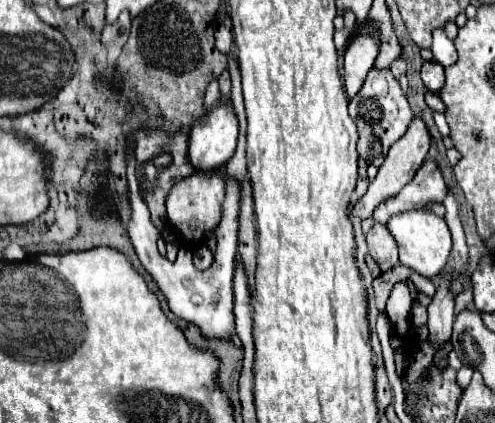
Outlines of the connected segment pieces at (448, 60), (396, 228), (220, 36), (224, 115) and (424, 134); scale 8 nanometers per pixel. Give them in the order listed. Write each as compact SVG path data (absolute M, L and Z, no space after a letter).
M434 30L432 32L432 48L430 50L434 54L434 60L440 62L442 66L450 66L458 58L456 48L454 48L454 42L446 36L444 30Z
M410 210L404 214L392 216L386 226L400 248L400 264L412 268L414 272L418 272L426 278L436 278L442 272L442 268L448 262L450 250L452 250L450 230L444 222L444 218L436 216L434 212L426 212L426 210Z
M220 26L220 28L216 30L216 48L218 48L220 52L224 52L224 54L230 54L230 50L232 50L232 34L230 34L230 30L224 28L224 26Z
M218 104L200 118L188 140L188 160L198 174L218 172L236 152L238 120L230 104Z
M414 118L408 132L392 146L392 150L388 152L384 164L380 166L374 182L370 182L366 194L352 206L352 216L358 216L358 218L370 218L376 210L376 206L380 202L384 202L384 198L392 198L396 196L410 180L412 180L412 174L416 174L416 170L422 166L422 162L426 160L428 156L428 148L430 148L430 134L428 134L428 128L424 124L422 118Z

